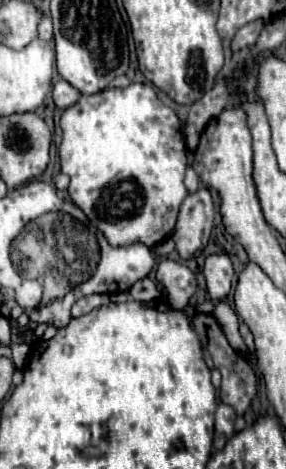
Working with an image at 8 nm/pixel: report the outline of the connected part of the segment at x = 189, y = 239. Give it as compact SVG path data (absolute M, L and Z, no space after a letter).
M207 189L189 195L179 211L173 241L181 259L195 259L203 253L213 229L213 201Z

